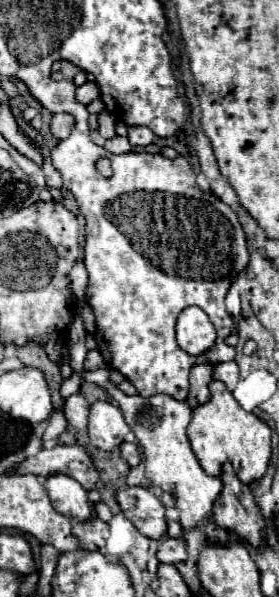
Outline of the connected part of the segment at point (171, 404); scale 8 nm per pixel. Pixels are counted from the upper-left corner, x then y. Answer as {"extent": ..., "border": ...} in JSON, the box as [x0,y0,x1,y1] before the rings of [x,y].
{"extent":[83,368,223,528],"border":[[[99,368],[95,372],[83,370],[83,380],[103,386],[123,410],[123,416],[133,430],[139,446],[145,454],[145,476],[153,486],[169,492],[175,498],[175,508],[179,510],[179,522],[183,528],[193,528],[211,518],[211,508],[219,496],[223,484],[217,476],[209,476],[197,462],[189,438],[185,434],[191,420],[191,406],[185,400],[175,400],[173,396],[155,394],[153,398],[127,396],[109,382],[109,368]]]}

